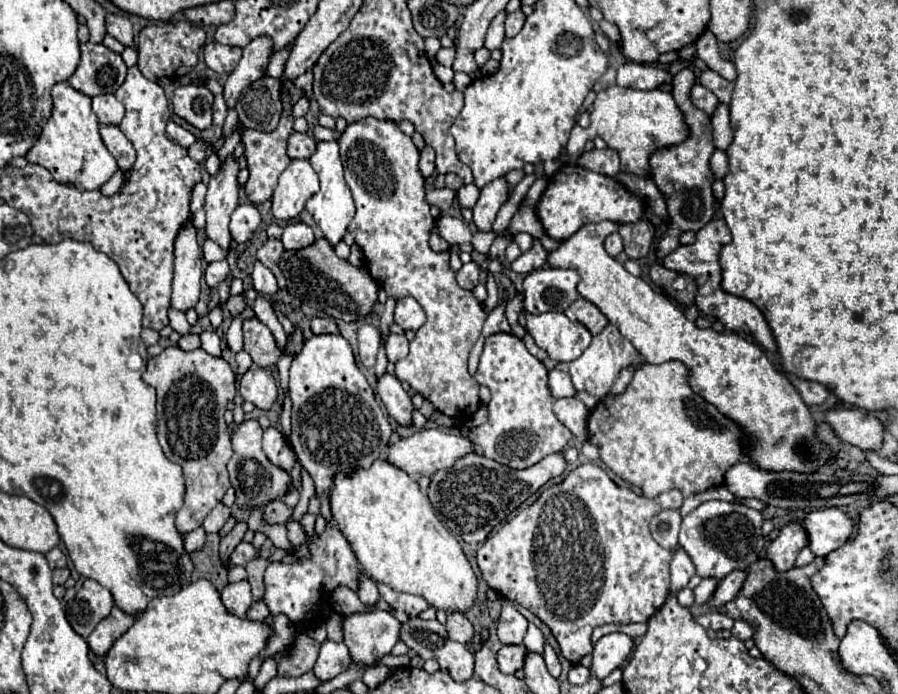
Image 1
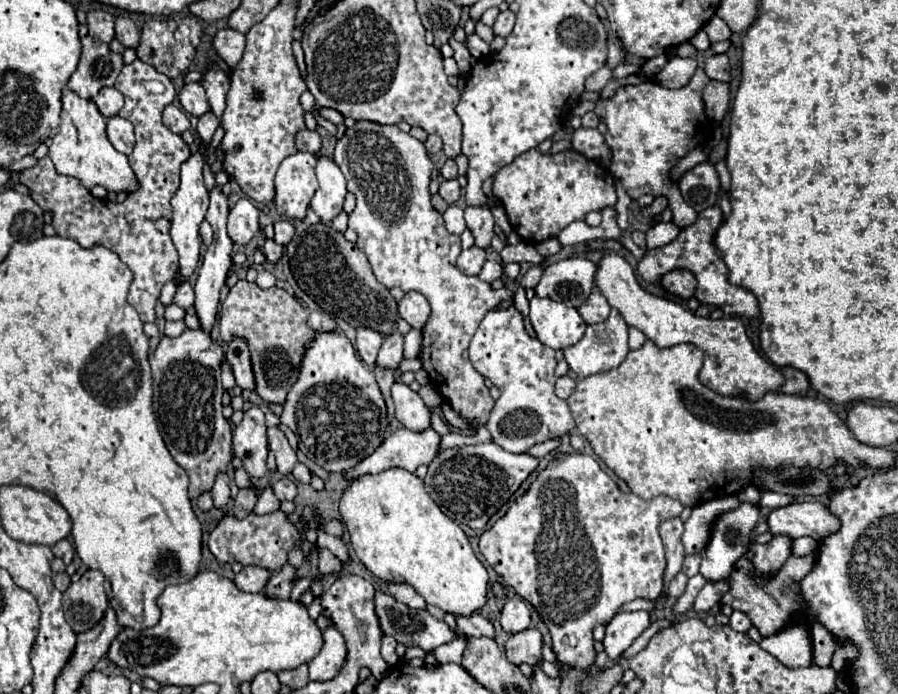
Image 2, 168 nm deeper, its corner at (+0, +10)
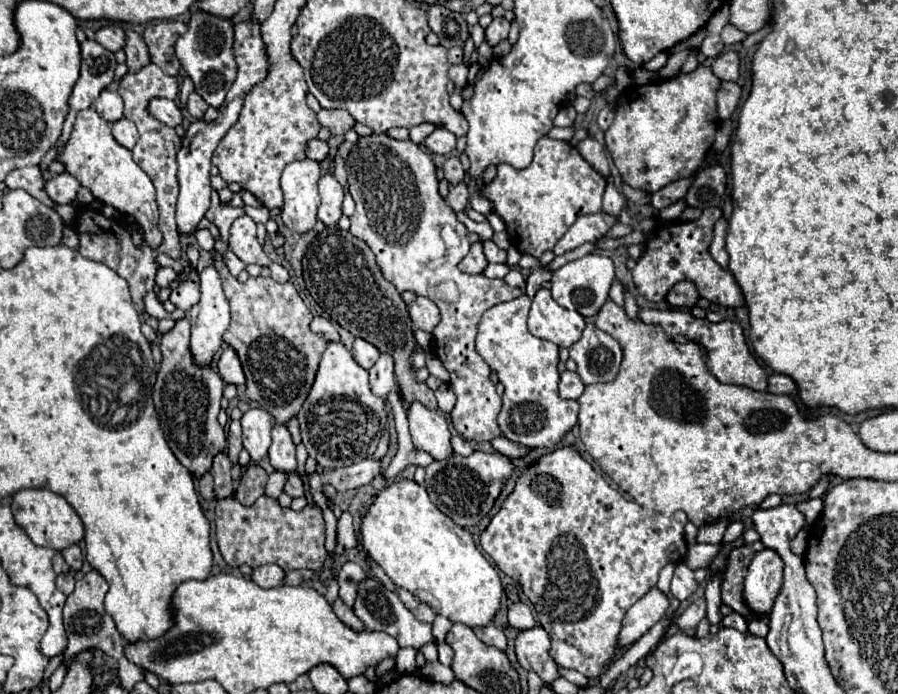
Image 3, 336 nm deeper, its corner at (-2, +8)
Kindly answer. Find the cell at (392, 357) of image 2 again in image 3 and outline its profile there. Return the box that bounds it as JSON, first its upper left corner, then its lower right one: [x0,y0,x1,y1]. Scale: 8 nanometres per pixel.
[370,354,396,398]

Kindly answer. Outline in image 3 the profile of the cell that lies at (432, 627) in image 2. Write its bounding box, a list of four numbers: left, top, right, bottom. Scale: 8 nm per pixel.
[352,576,432,648]

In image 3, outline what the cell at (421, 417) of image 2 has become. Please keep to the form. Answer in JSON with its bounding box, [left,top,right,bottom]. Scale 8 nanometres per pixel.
[408,402,454,460]

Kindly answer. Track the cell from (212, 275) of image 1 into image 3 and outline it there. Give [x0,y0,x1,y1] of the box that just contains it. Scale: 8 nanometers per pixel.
[188,266,230,366]

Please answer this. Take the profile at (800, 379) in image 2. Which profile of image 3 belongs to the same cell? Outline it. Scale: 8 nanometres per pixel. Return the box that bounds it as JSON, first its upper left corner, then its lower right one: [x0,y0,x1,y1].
[768,374,796,394]

